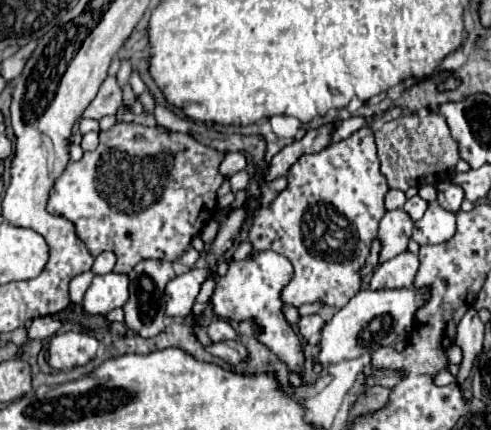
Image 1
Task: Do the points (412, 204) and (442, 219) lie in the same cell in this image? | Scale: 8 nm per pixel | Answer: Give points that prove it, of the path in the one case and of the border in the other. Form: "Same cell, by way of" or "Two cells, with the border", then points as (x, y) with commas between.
Two cells, with the border (414, 222), (421, 220), (421, 217), (423, 217), (425, 211), (427, 210), (427, 207), (429, 206), (429, 203)

